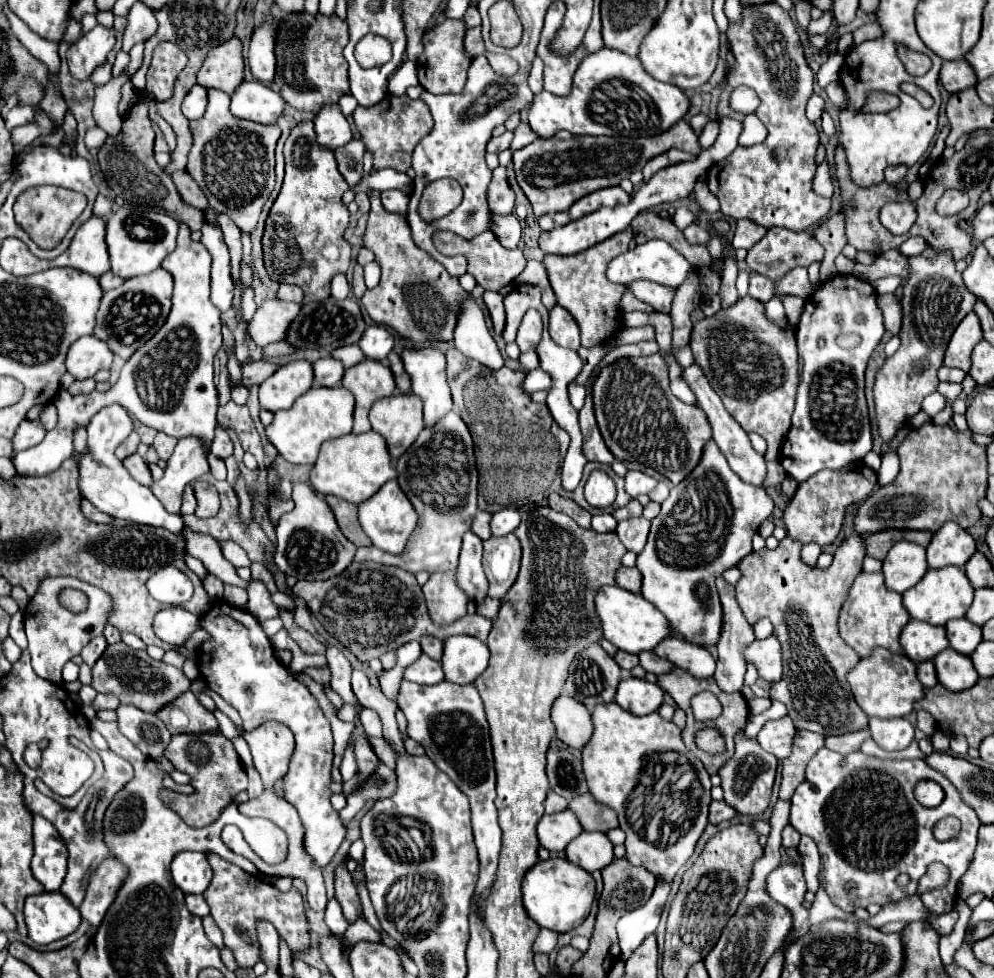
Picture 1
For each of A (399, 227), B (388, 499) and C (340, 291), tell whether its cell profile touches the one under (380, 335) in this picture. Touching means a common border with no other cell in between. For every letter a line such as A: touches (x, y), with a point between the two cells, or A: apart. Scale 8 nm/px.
A: touches (386, 327)
B: apart
C: apart

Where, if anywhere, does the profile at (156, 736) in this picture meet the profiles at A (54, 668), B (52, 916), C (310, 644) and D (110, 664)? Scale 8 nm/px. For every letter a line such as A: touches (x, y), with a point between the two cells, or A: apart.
A: apart
B: apart
C: apart
D: touches (137, 707)

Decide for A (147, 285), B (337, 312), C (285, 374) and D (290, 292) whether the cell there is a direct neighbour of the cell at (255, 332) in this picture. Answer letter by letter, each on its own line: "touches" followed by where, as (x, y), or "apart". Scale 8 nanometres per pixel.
A: apart
B: touches (291, 322)
C: apart
D: touches (287, 301)

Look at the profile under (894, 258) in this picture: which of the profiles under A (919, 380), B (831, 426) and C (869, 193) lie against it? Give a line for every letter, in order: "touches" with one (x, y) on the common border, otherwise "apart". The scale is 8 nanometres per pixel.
A: touches (907, 270)
B: touches (861, 279)
C: touches (887, 250)

